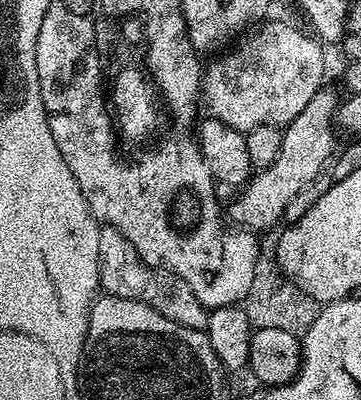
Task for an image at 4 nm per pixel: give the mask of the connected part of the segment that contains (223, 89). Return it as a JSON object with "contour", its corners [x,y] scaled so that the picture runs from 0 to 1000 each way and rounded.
{"contour":[[[734,50],[717,63],[701,65],[693,75],[684,75],[665,95],[665,113],[654,115],[648,123],[634,120],[615,143],[601,140],[598,150],[579,170],[568,170],[568,178],[560,188],[560,238],[562,245],[576,253],[576,268],[587,278],[584,290],[609,305],[626,308],[629,315],[648,318],[651,325],[659,325],[673,333],[698,328],[704,320],[720,315],[748,315],[784,320],[789,313],[798,313],[812,303],[825,288],[837,283],[848,260],[870,243],[870,238],[884,228],[886,220],[895,220],[900,210],[898,188],[903,183],[903,153],[898,148],[898,120],[889,113],[889,105],[870,95],[861,85],[853,85],[845,75],[831,78],[825,70],[787,55],[787,53],[742,53]]]}

